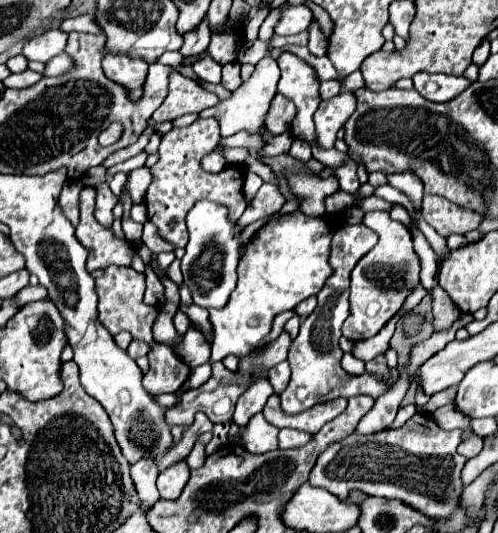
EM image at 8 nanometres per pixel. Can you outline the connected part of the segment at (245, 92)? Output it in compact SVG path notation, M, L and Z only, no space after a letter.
M273 58L259 60L257 66L255 66L255 72L251 74L251 78L247 82L243 82L235 92L230 92L221 84L203 82L201 85L206 90L216 94L220 100L225 100L219 102L213 108L207 108L207 110L200 112L199 118L217 118L221 122L221 136L223 138L233 136L241 130L245 130L247 134L261 134L263 128L265 128L263 118L267 116L267 110L271 106L271 98L277 94L277 82L279 82L279 66Z

